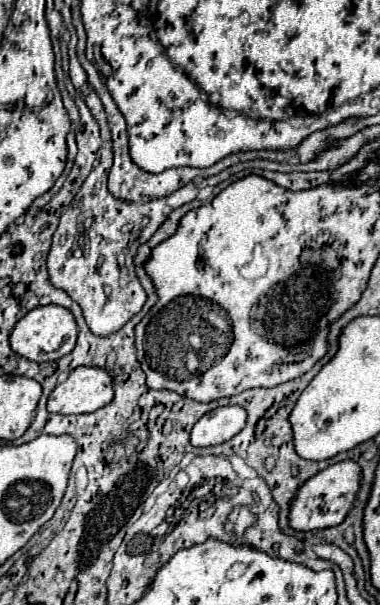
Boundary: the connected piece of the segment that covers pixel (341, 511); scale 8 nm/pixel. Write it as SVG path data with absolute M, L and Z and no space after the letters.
M344 460L338 464L326 466L324 470L308 478L308 482L300 486L300 490L296 490L296 498L292 498L292 506L288 512L288 524L300 532L340 524L354 502L358 486L360 486L360 466L356 462Z

